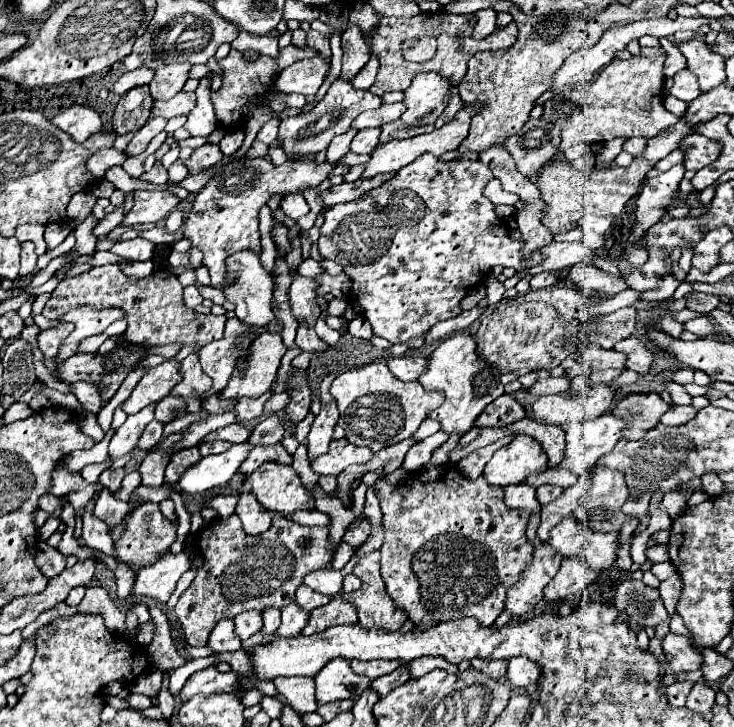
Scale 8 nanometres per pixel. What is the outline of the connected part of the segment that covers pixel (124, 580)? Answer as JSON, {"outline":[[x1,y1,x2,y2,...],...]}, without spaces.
{"outline":[[117,565,115,569,115,579,117,579,117,597,125,599,127,595,131,595,131,587,135,583,135,571,127,565]]}

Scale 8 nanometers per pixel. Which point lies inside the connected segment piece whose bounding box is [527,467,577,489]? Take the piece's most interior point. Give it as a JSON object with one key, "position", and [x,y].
{"position":[557,476]}

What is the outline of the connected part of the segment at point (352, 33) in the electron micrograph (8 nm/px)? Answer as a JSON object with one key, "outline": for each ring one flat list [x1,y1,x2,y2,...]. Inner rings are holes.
{"outline":[[353,25,349,27,343,37,341,37,341,49,343,49,343,69,341,69,341,79,343,81,353,81,357,73,367,65,371,59,371,49,363,41,363,33]]}

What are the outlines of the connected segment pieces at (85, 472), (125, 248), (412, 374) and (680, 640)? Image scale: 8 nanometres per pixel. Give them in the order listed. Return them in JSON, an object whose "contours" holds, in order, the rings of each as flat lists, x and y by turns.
{"contours":[[[109,457,103,463,94,463,87,465,81,470,81,474,83,478,88,481,88,483,98,483,102,490,104,487,101,485,99,477,104,470,108,469,111,466,112,462,112,459]],[[131,239,131,241,121,241,121,243,115,243,113,245,113,253,119,255,119,257,125,257,125,259,139,259,139,261,149,261,153,257,153,249,155,245,147,239]],[[391,357,387,361,391,373,401,381,415,381,427,367,427,359,423,357]],[[669,633,663,639,663,651,665,651,665,657,669,659,669,665,675,673,697,671,703,663,701,651,691,645,691,639,681,637,681,635]]]}

